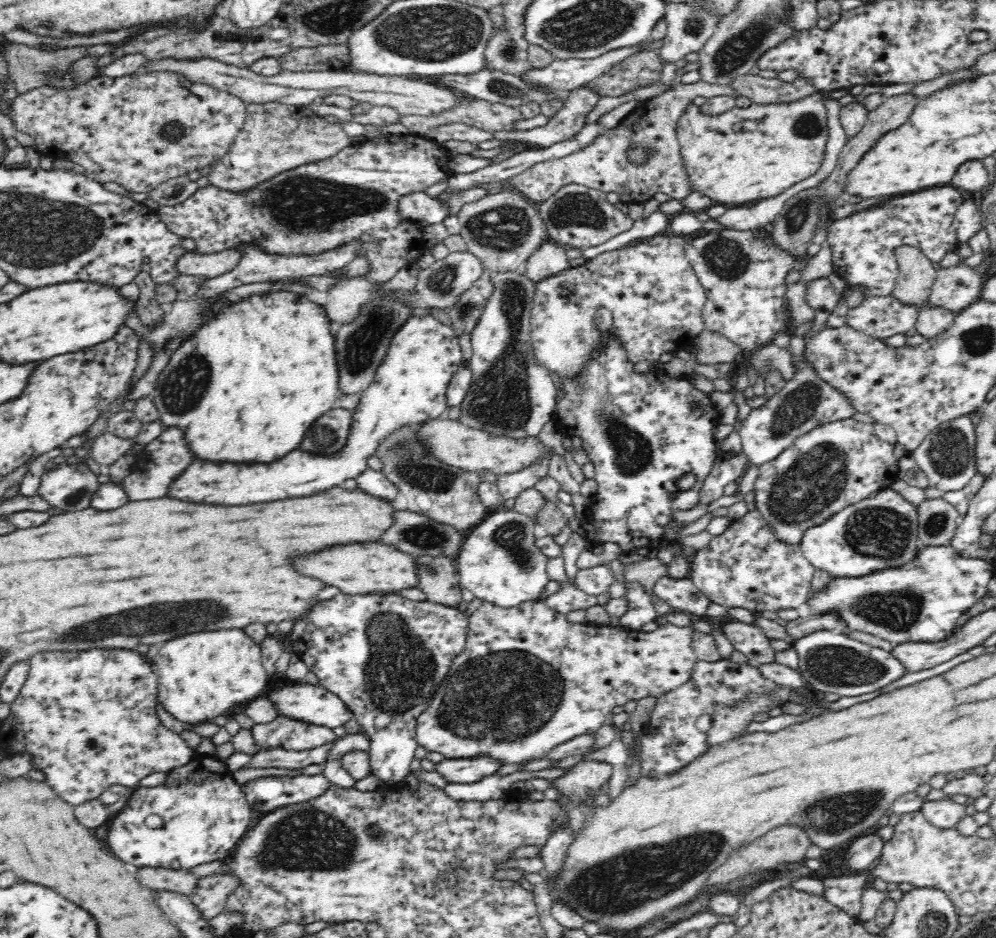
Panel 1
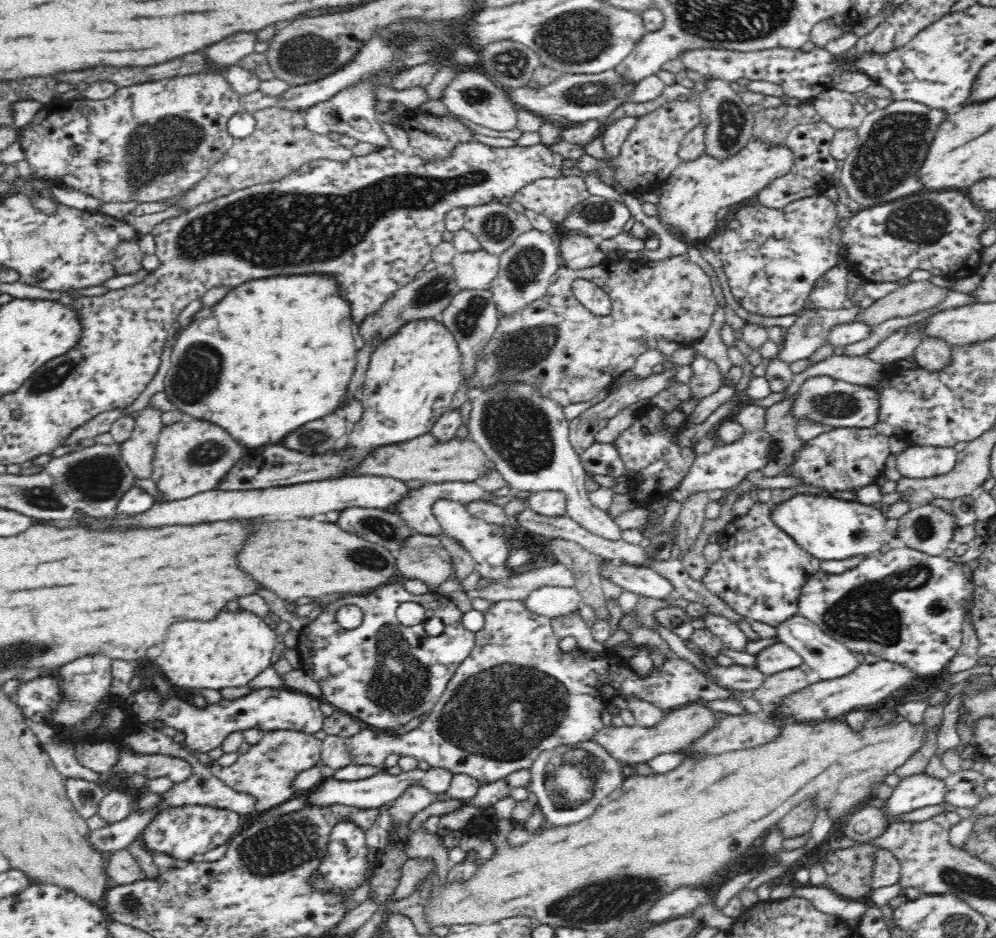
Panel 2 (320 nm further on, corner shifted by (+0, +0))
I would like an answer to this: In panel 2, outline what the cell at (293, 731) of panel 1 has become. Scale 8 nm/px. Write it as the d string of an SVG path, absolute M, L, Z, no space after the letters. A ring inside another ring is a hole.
M279 730L265 733L264 738L250 750L238 755L231 766L210 764L210 772L232 790L254 797L252 810L265 811L288 802L299 793L292 789L292 780L303 772L317 766L321 760L321 735L306 734L297 730Z

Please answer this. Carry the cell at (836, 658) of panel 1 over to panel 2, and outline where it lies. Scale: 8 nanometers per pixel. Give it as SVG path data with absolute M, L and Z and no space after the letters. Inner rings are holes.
M794 615L785 620L776 628L779 642L786 644L803 659L812 669L812 677L819 680L832 680L844 677L856 670L862 659L853 654L844 644L825 634L816 624L802 615ZM814 673L814 676L813 676Z

